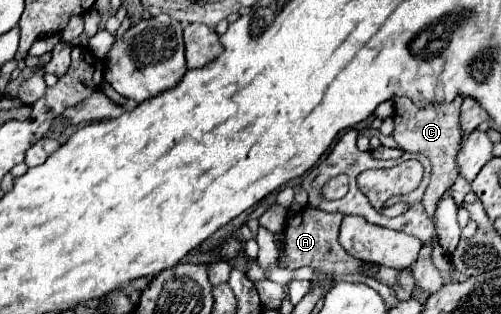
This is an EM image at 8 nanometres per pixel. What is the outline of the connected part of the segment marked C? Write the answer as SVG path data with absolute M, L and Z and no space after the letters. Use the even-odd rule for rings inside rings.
M456 97L450 103L428 105L424 109L414 107L412 101L394 101L394 139L396 139L396 143L400 145L402 151L422 153L432 163L432 179L430 179L430 185L426 187L426 193L422 199L422 205L430 219L434 219L434 211L436 211L436 205L438 205L442 193L448 191L458 177L456 155L458 155L458 143L462 139L460 105L462 105L462 97Z

